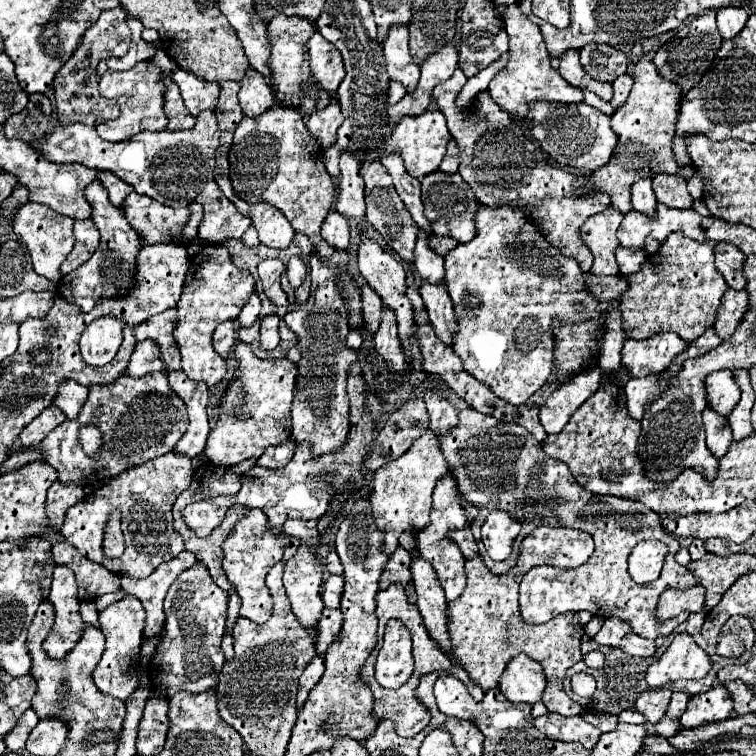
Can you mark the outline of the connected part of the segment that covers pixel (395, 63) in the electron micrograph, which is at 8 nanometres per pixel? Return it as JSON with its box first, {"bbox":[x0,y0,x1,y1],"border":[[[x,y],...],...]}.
{"bbox":[384,27,420,93],"border":[[[394,27],[384,43],[386,71],[392,81],[400,81],[408,93],[414,93],[420,69],[408,51],[408,27]]]}

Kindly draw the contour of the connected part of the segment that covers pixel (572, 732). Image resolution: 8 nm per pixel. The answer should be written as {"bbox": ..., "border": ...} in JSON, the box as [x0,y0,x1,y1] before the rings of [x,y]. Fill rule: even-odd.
{"bbox":[534,713,602,749],"border":[[[546,713],[534,719],[534,725],[542,731],[542,735],[558,741],[580,741],[586,749],[592,749],[602,735],[594,725],[586,723],[580,715],[564,717],[558,713]]]}

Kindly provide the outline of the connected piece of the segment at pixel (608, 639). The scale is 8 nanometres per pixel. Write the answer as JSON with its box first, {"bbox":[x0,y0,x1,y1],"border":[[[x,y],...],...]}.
{"bbox":[594,619,630,647],"border":[[[606,619],[602,629],[594,635],[594,641],[598,645],[608,645],[608,647],[618,647],[620,639],[626,635],[626,631],[630,631],[630,625],[626,625],[626,621],[622,619]]]}

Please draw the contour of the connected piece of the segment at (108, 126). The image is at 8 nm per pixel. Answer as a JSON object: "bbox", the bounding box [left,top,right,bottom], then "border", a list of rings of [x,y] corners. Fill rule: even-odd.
{"bbox":[98,61,168,141],"border":[[[140,61],[128,71],[108,69],[100,77],[100,95],[114,99],[120,105],[120,117],[114,121],[104,121],[98,125],[98,135],[106,141],[126,141],[140,131],[164,131],[168,117],[164,113],[164,93],[166,85],[162,81],[162,71],[152,61]]]}

